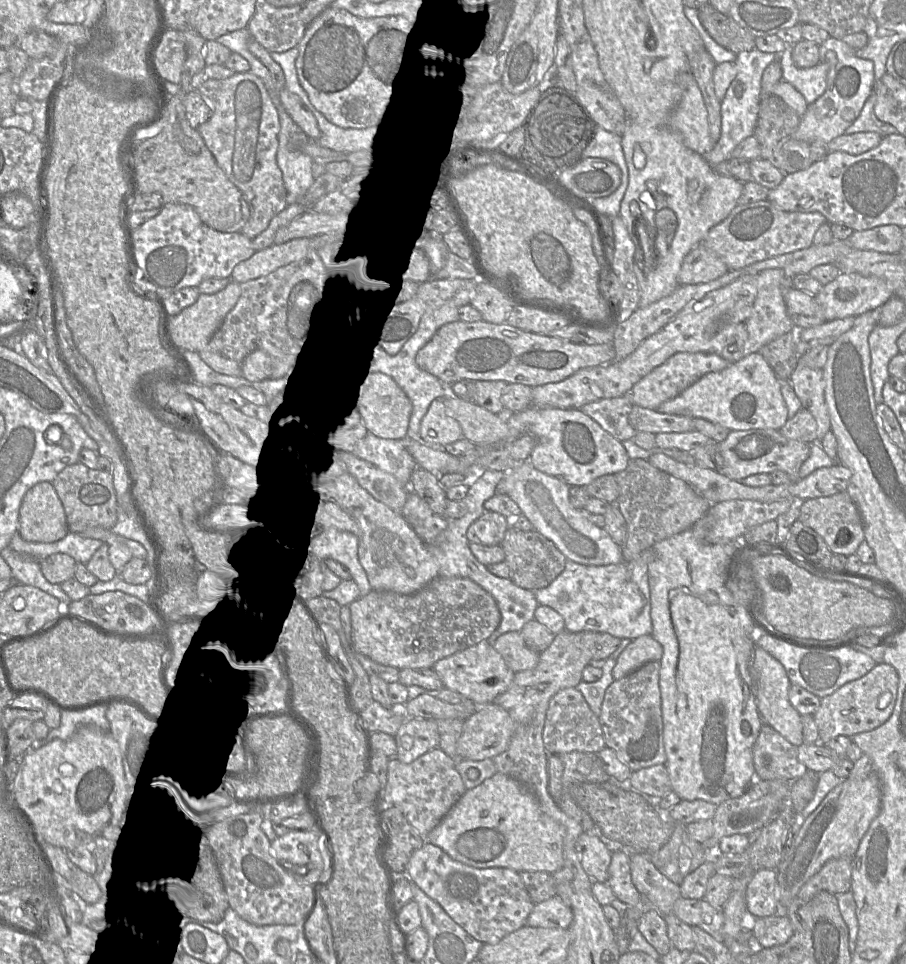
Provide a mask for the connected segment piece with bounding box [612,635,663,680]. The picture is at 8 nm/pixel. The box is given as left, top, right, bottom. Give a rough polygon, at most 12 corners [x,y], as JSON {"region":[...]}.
{"region":[[639,636],[618,657],[613,679],[648,662],[660,662],[663,647]]}

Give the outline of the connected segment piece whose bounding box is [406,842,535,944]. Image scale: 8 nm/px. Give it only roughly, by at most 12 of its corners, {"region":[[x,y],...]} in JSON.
{"region":[[429,842],[406,876],[483,944],[525,926],[519,872],[465,865]]}

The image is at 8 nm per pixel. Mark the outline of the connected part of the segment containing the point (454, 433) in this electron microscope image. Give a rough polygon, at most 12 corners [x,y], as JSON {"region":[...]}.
{"region":[[442,399],[421,419],[424,444],[434,449],[463,438]]}

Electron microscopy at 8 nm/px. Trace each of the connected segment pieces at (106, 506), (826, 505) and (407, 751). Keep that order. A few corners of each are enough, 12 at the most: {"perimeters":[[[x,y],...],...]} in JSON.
{"perimeters":[[[79,461],[52,484],[70,532],[112,529],[118,503],[110,471]],[[846,490],[804,500],[799,520],[833,554],[855,554],[865,540]],[[406,718],[395,757],[410,764],[439,746],[435,720]]]}

